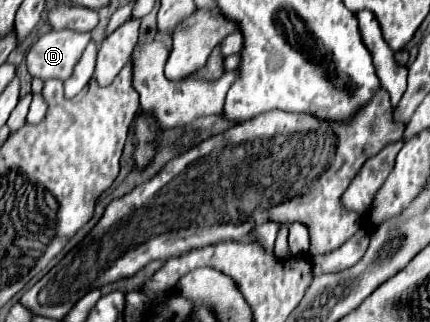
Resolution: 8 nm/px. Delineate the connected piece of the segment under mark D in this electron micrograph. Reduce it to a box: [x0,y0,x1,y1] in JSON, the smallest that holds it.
[26,30,90,80]

